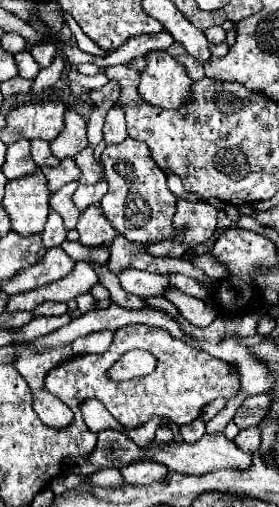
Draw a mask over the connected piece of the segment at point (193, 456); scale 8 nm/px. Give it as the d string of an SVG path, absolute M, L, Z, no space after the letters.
M205 434L201 440L193 442L193 444L167 444L163 448L155 448L155 442L147 444L151 450L151 460L161 462L165 466L169 466L169 470L179 472L179 474L191 474L191 476L205 476L209 472L215 470L249 470L253 464L253 454L251 452L243 452L235 442L227 440L225 434Z

